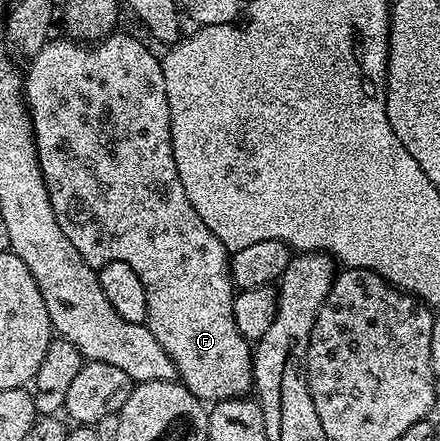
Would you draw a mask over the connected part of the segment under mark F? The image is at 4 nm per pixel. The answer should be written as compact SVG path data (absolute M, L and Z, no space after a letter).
M122 31L111 32L93 46L69 38L47 39L45 46L29 61L30 69L25 69L24 99L30 114L30 125L34 128L34 143L38 145L38 161L44 174L48 198L52 202L56 222L60 222L60 230L68 234L72 246L80 250L80 254L92 267L100 270L108 262L128 262L128 266L136 270L140 282L144 282L146 287L146 301L150 307L149 315L152 317L156 342L160 342L168 358L172 358L177 379L181 384L203 402L237 400L245 397L254 387L254 354L251 341L246 340L244 334L240 334L240 330L236 330L236 322L232 318L236 287L228 271L228 253L220 238L216 238L216 234L212 234L212 230L204 226L204 218L196 214L192 202L188 202L188 194L184 194L184 182L178 180L174 147L170 137L168 90L164 90L161 59L150 53L148 45L141 44L136 37Z

